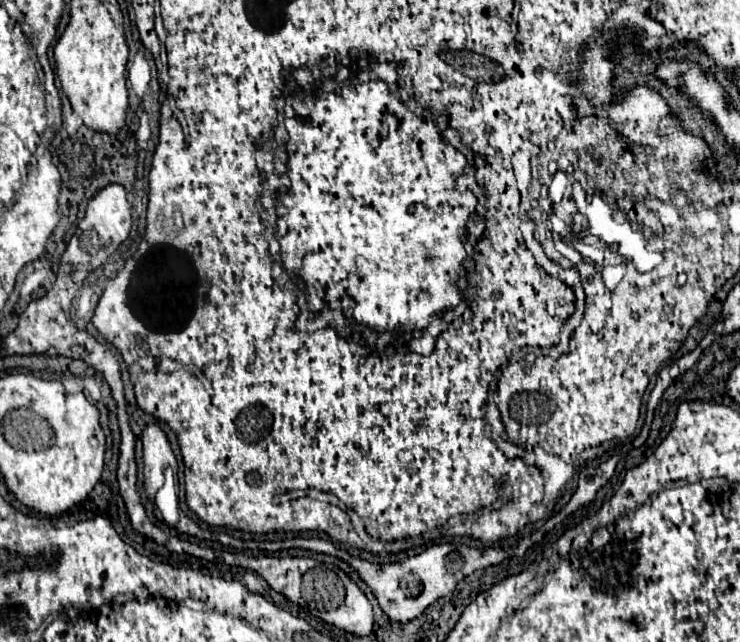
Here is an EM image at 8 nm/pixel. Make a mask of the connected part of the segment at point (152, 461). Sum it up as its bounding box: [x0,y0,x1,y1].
[142,424,176,498]

